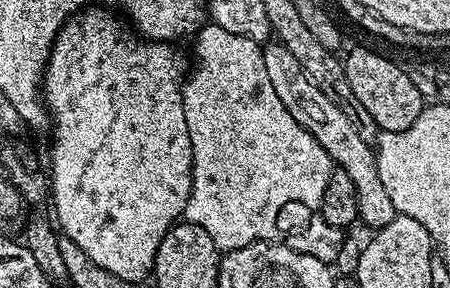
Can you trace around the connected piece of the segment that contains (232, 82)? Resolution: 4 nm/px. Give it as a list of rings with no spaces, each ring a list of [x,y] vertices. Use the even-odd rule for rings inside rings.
[[[213,23],[203,24],[196,34],[196,40],[198,42],[194,45],[194,57],[198,62],[195,65],[193,62],[182,87],[184,119],[188,123],[188,139],[192,143],[192,187],[186,204],[185,220],[212,235],[212,243],[216,243],[219,251],[248,247],[254,241],[270,241],[278,229],[280,211],[288,203],[300,203],[309,209],[317,210],[320,199],[324,199],[324,187],[328,183],[328,175],[332,168],[330,156],[316,139],[312,139],[312,135],[308,135],[308,131],[304,131],[304,127],[300,127],[300,123],[296,123],[296,119],[292,119],[292,115],[288,115],[284,103],[280,103],[272,82],[268,80],[268,70],[264,68],[263,46],[259,42],[244,35],[232,35],[232,31],[224,31],[224,27]]]

